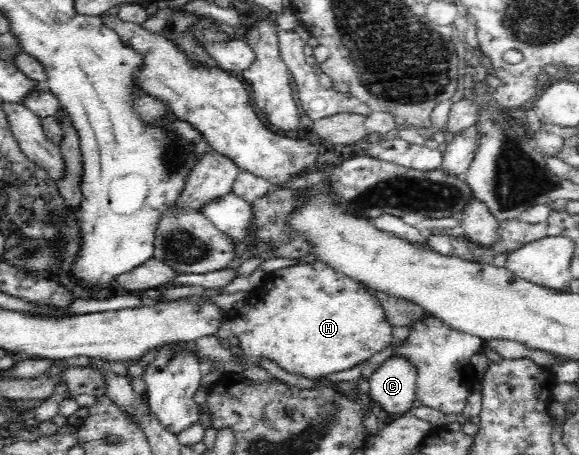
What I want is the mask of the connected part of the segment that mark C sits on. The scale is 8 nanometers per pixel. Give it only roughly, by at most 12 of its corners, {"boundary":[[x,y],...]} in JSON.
{"boundary":[[388,358],[370,377],[383,426],[410,414],[415,371]]}

